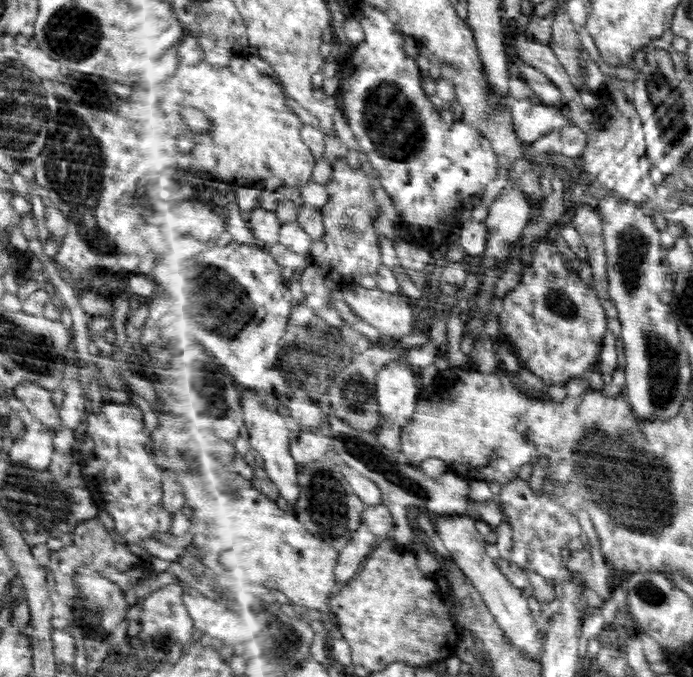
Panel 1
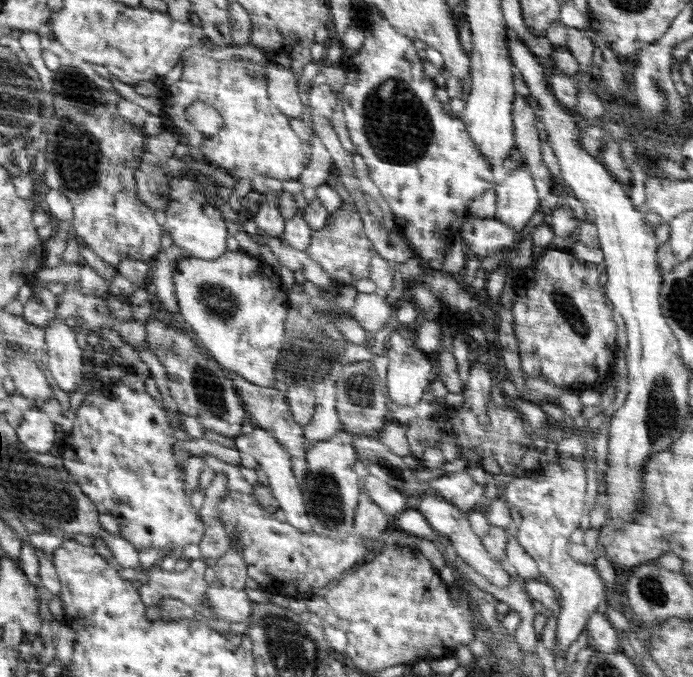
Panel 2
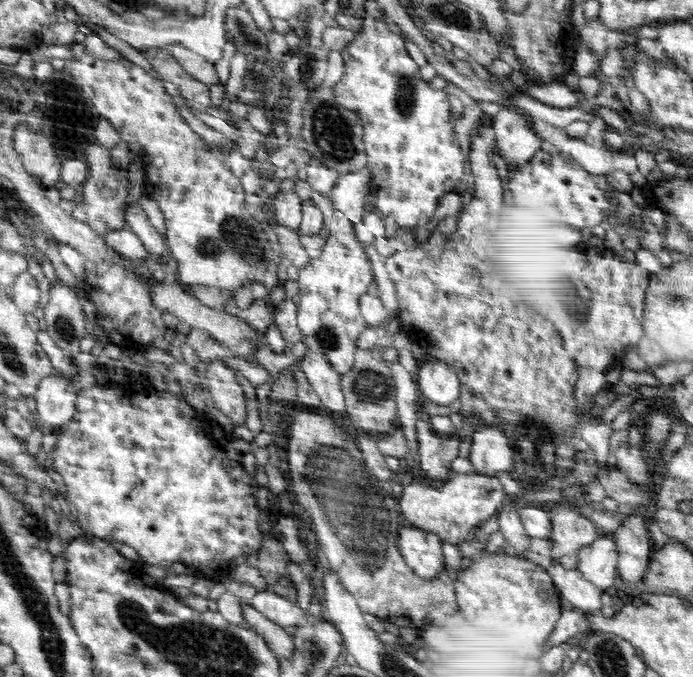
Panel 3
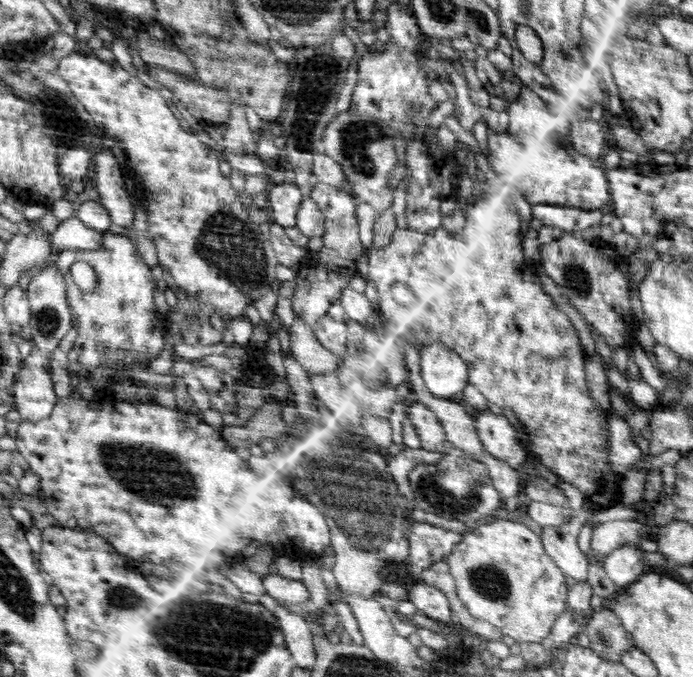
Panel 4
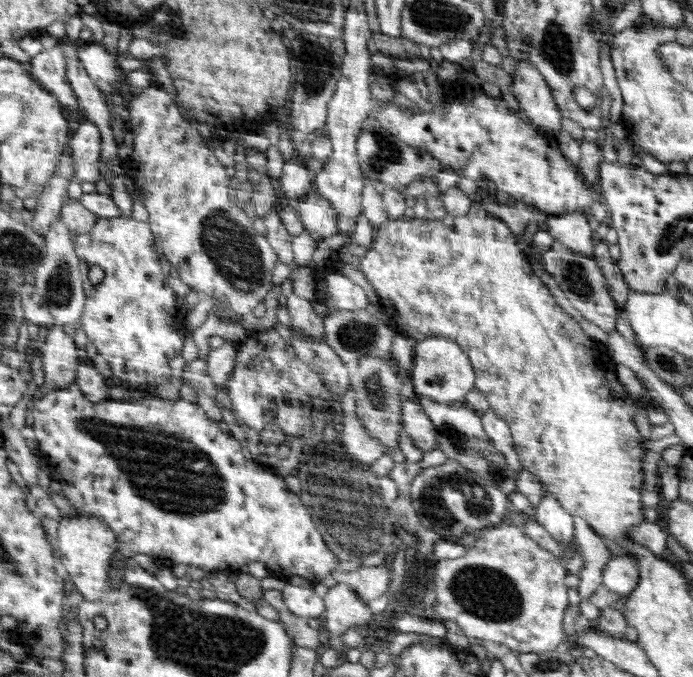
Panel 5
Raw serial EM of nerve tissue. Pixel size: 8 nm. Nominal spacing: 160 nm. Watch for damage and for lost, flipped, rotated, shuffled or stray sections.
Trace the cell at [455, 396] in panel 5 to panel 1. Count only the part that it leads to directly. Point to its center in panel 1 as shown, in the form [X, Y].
[397, 394]

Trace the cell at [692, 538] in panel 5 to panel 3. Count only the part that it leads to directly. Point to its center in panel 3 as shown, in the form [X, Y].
[673, 570]

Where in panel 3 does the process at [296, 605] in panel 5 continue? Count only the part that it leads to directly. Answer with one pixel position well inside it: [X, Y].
[277, 609]

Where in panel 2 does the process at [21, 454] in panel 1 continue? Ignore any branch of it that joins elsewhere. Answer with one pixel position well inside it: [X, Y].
[37, 432]

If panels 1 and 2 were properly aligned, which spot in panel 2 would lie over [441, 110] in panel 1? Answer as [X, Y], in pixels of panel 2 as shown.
[442, 114]

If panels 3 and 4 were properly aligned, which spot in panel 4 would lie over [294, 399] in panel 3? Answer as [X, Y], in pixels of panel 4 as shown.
[283, 395]

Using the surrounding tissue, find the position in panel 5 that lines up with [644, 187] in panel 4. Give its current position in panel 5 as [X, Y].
[644, 198]

